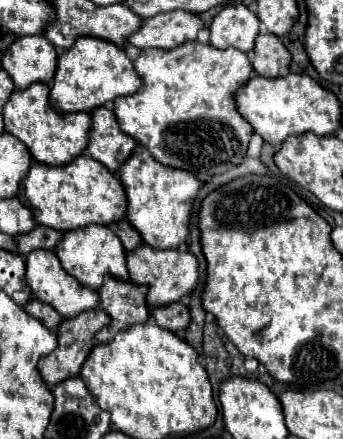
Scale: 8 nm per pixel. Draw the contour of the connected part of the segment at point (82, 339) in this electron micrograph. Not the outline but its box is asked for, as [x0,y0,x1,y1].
[38,308,110,386]

